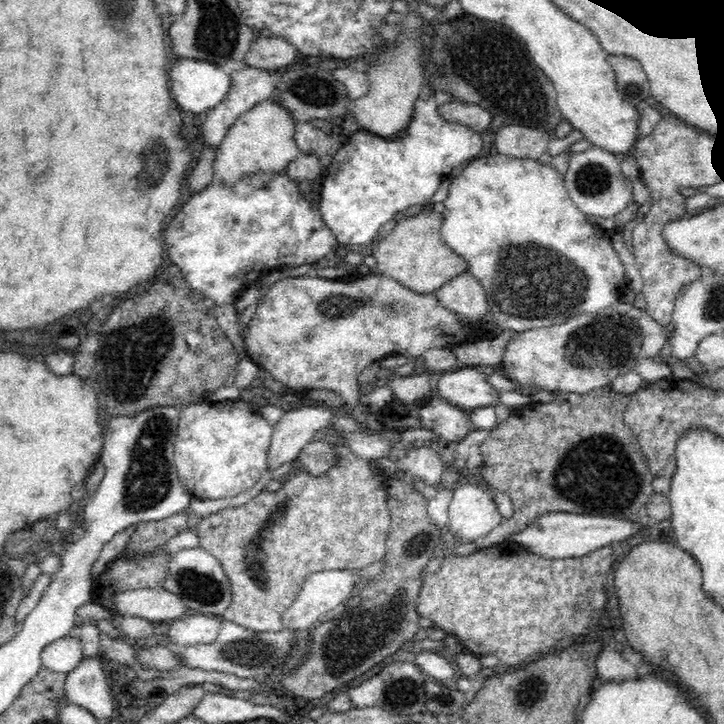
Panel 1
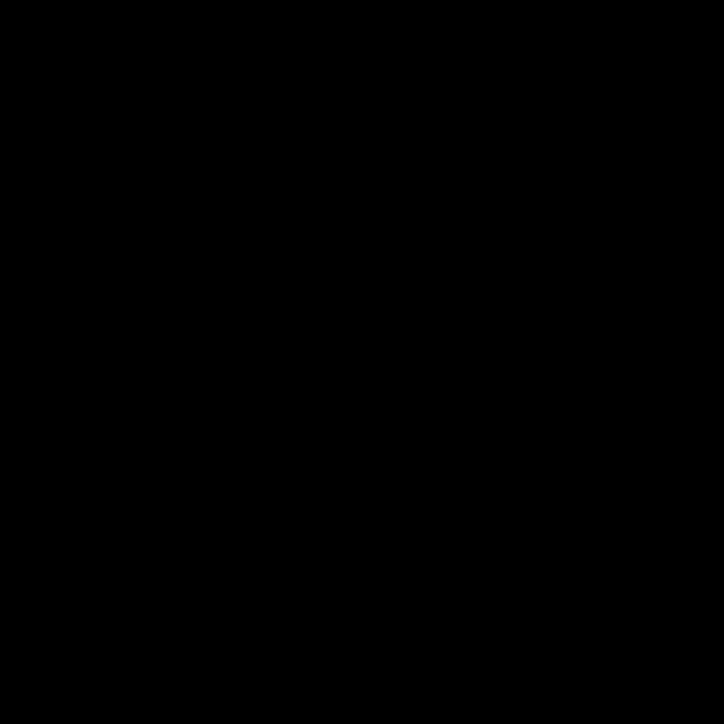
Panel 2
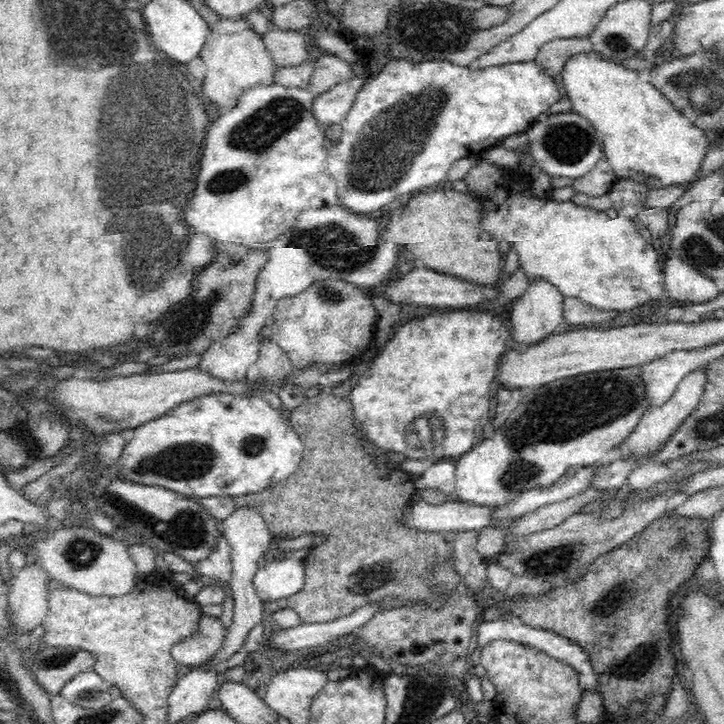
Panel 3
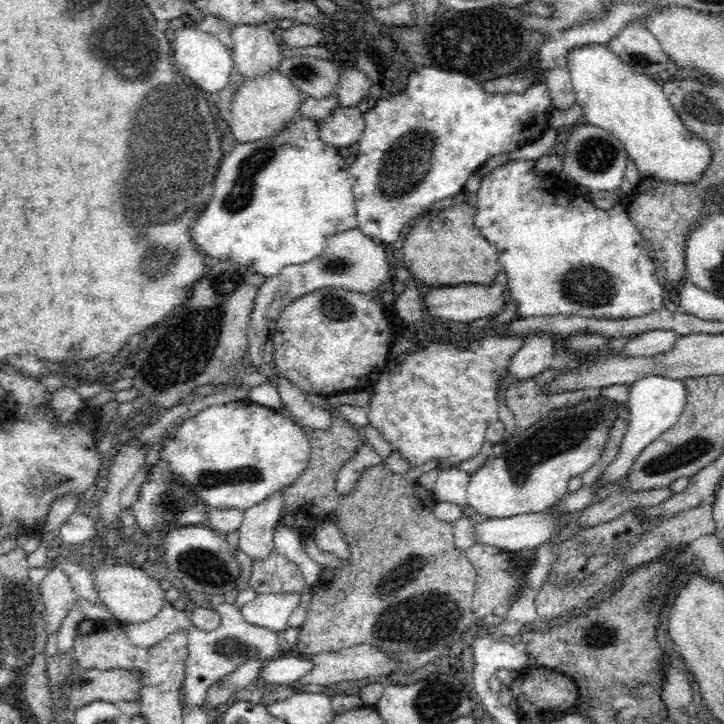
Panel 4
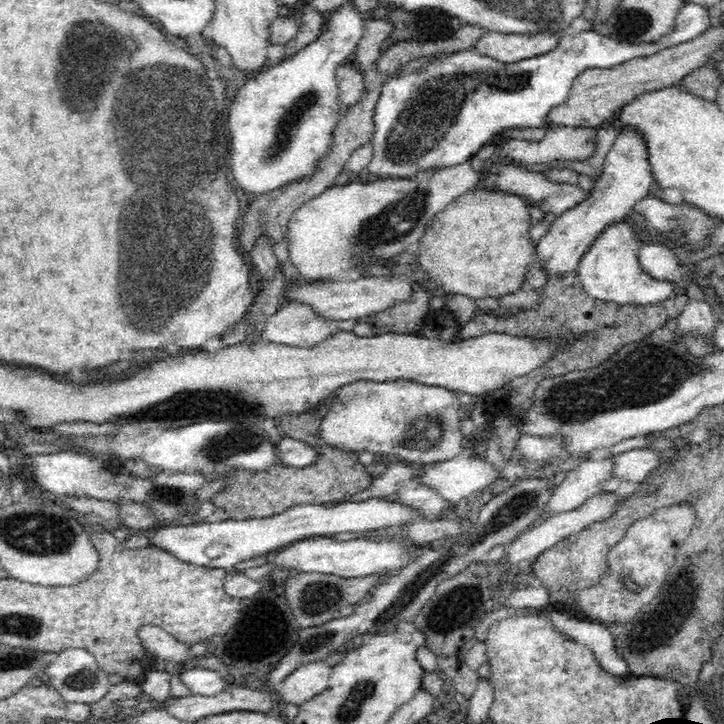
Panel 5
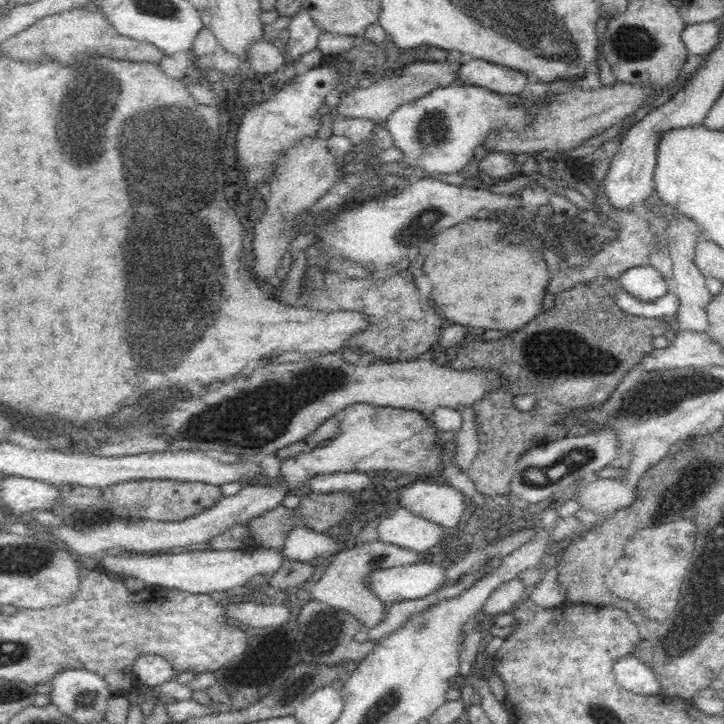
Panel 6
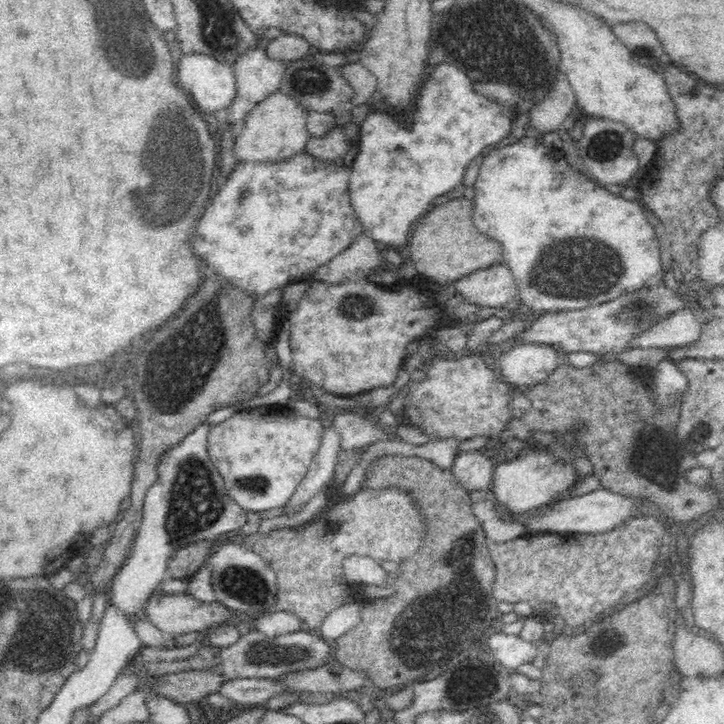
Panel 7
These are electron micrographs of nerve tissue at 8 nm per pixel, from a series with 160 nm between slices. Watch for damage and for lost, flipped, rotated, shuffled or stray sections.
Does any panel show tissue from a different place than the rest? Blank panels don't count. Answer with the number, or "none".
none

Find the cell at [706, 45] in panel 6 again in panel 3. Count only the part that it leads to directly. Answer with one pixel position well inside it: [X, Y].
[408, 126]

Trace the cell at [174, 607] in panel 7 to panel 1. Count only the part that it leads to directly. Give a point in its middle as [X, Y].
[160, 607]

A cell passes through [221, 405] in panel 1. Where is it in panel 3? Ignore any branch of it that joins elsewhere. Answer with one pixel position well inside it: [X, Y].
[219, 446]

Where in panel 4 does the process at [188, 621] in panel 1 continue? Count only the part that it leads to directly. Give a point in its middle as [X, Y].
[273, 611]

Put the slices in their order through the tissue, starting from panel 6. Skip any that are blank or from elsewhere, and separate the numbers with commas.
6, 5, 3, 4, 7, 1

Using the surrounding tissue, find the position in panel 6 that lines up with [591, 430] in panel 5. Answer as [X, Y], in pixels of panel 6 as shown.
[596, 451]

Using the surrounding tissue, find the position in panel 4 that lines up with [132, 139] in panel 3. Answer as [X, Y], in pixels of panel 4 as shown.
[152, 160]

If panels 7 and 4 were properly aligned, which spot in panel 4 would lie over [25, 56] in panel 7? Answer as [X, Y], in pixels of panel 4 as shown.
[29, 37]

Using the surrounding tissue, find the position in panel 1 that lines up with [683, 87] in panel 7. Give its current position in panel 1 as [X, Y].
[668, 123]

